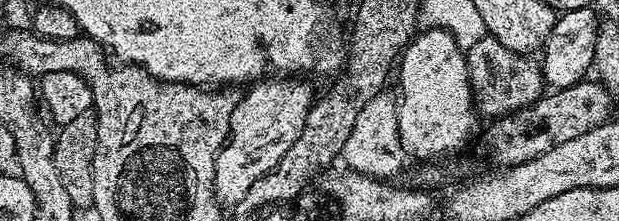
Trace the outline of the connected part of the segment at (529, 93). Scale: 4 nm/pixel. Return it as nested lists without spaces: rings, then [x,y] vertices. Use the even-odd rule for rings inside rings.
[[[485,35],[466,50],[468,58],[468,82],[472,84],[472,99],[475,108],[488,119],[507,117],[519,109],[533,105],[545,92],[546,82],[541,66],[532,62],[531,56],[510,51],[498,39]]]

